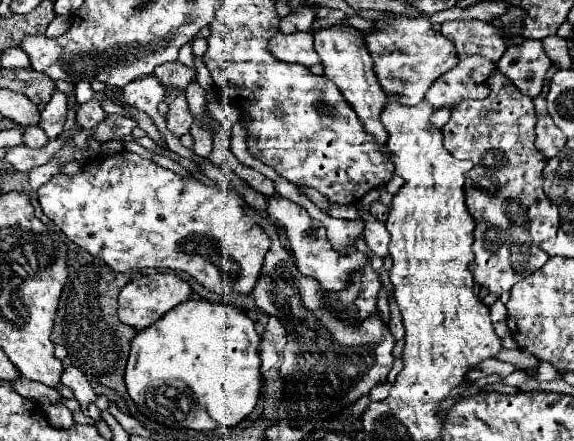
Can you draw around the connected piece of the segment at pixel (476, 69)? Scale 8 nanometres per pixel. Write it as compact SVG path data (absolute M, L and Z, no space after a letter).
M474 19L474 21L446 21L446 23L442 23L440 33L444 37L450 37L450 41L456 45L460 63L458 63L458 67L454 67L454 71L448 71L446 75L440 75L438 81L434 81L434 85L426 91L426 101L430 101L430 105L434 105L438 109L444 105L456 107L464 99L486 97L488 89L482 85L486 83L490 73L496 69L498 59L502 57L502 53L506 49L502 31L498 31L498 27L494 27L490 23Z

